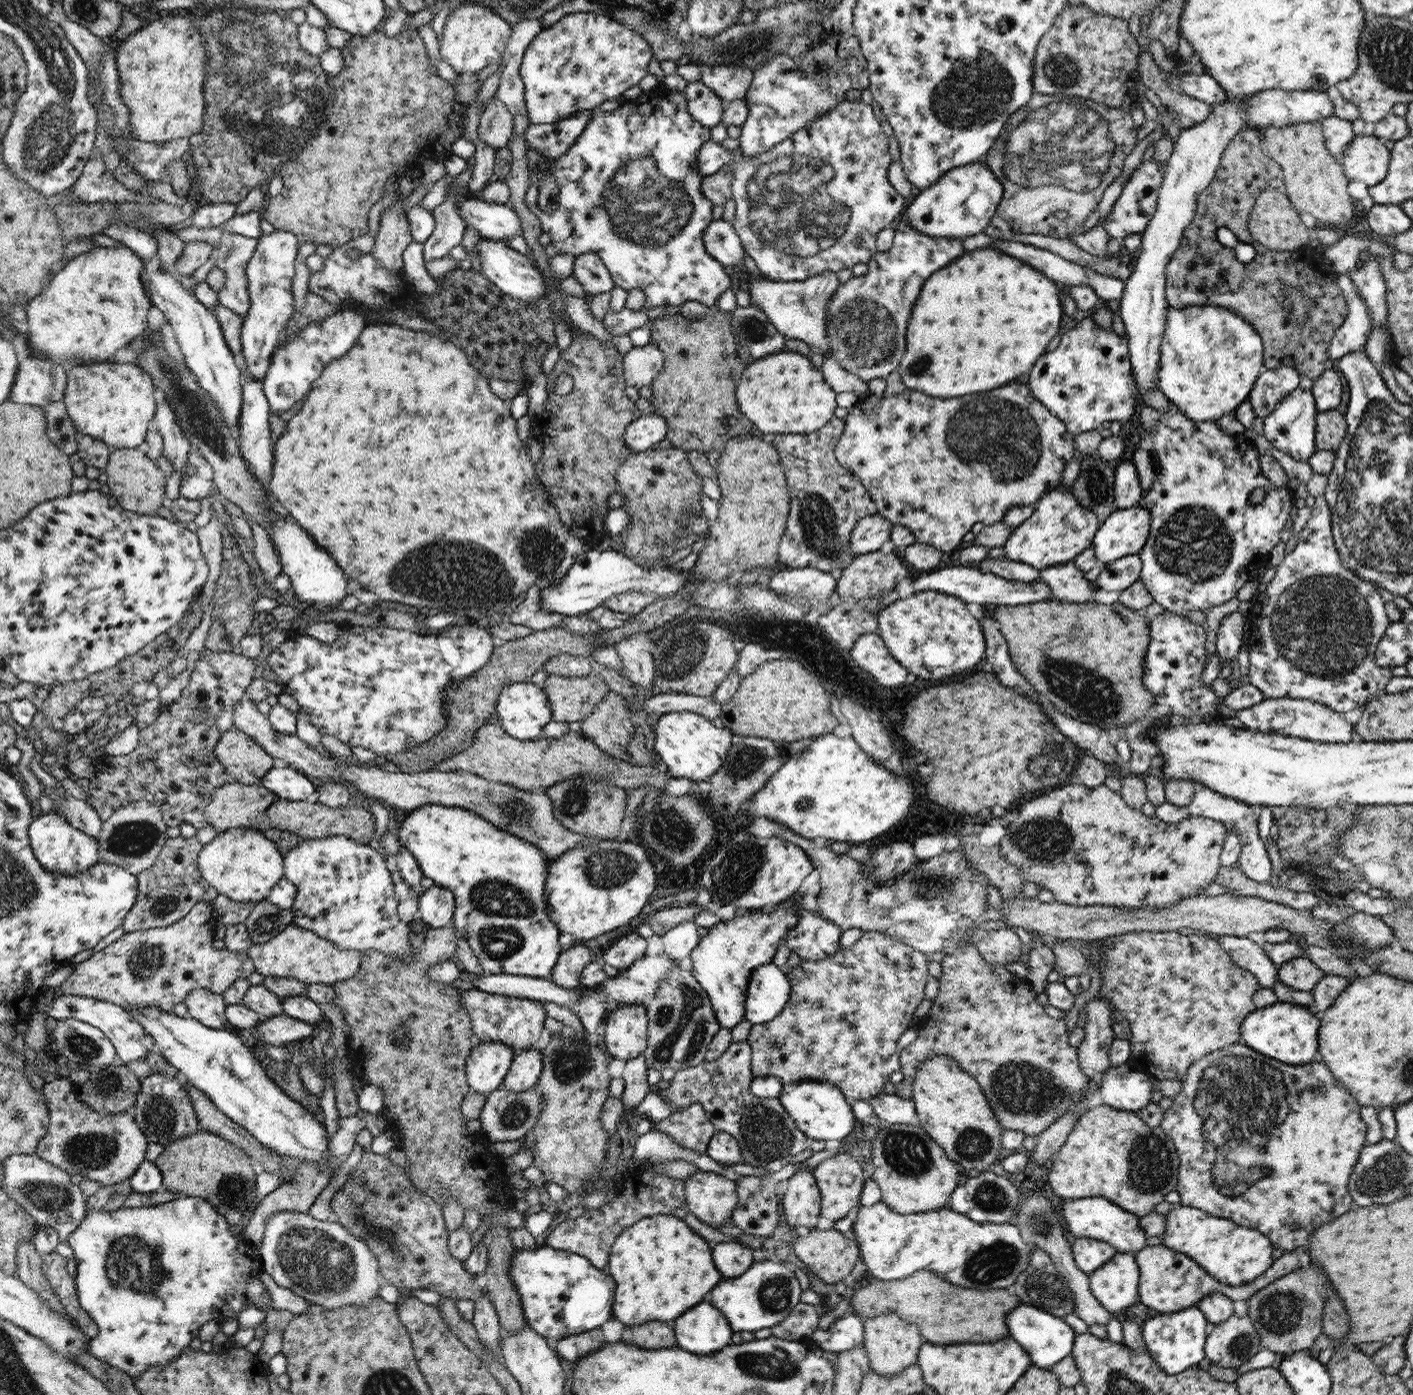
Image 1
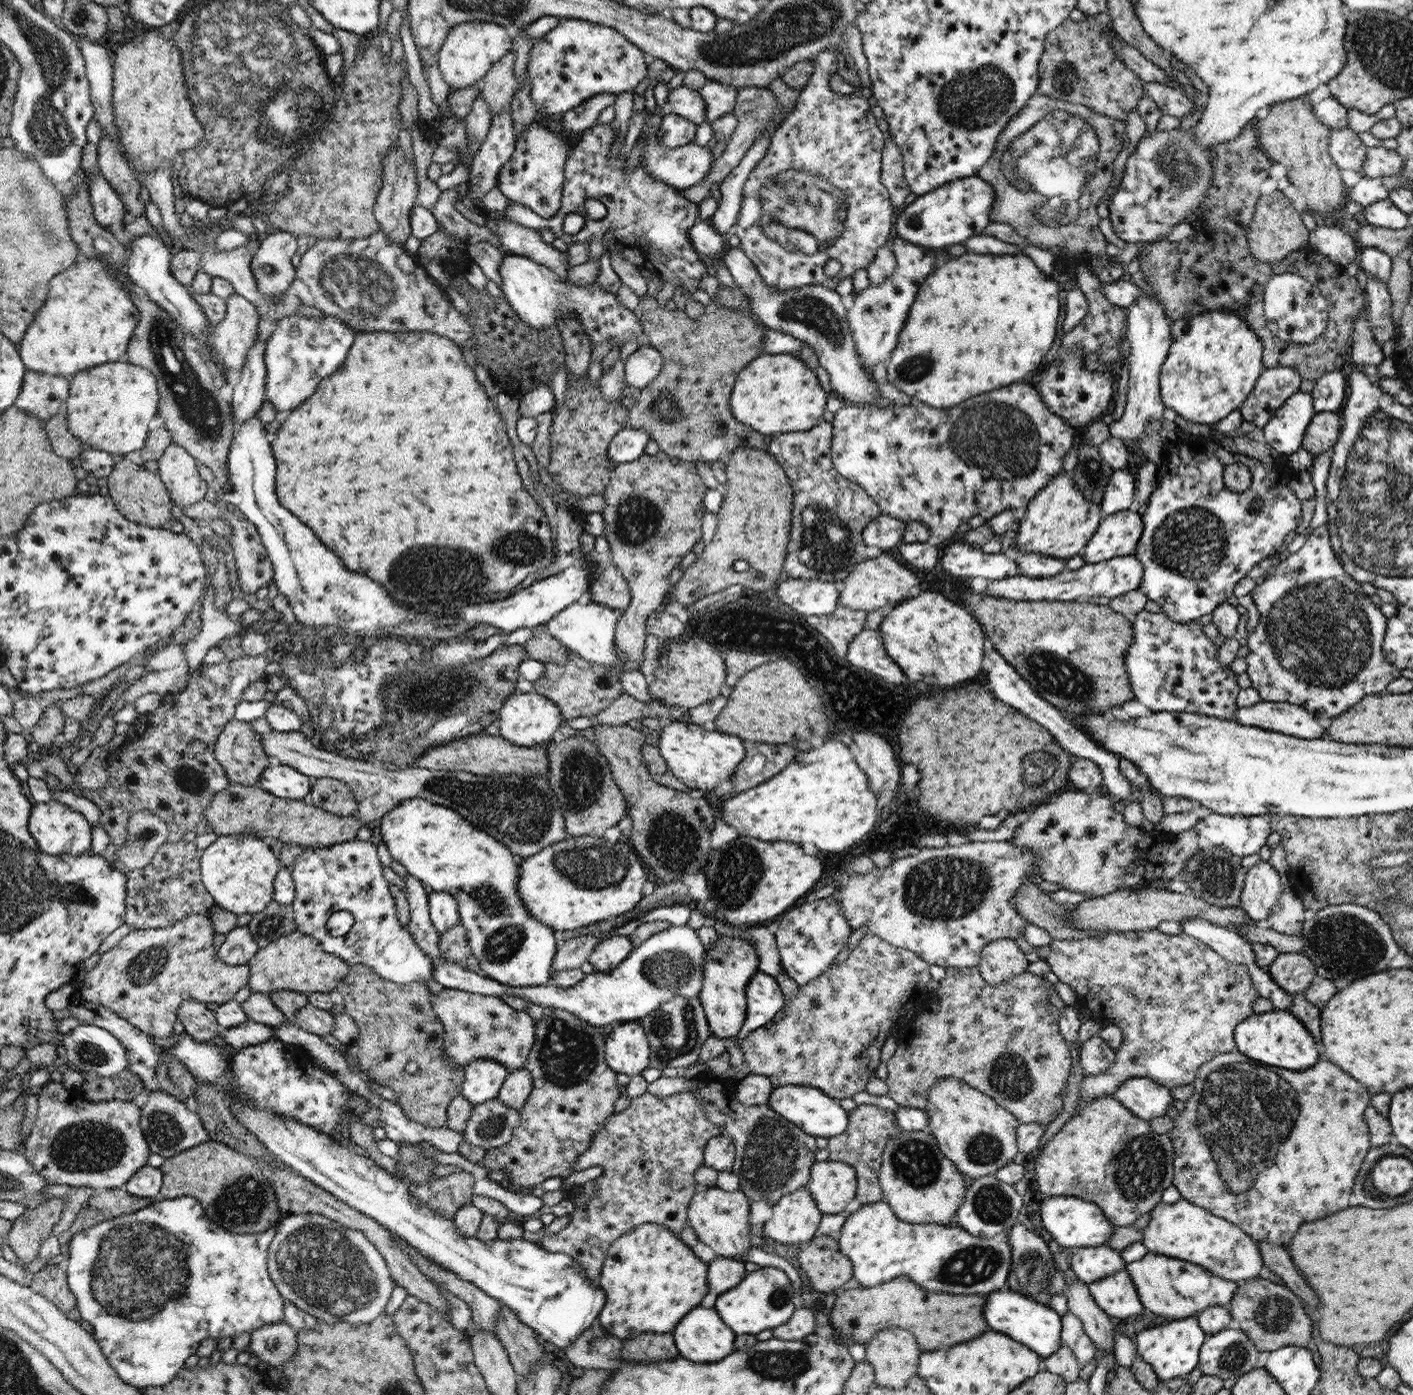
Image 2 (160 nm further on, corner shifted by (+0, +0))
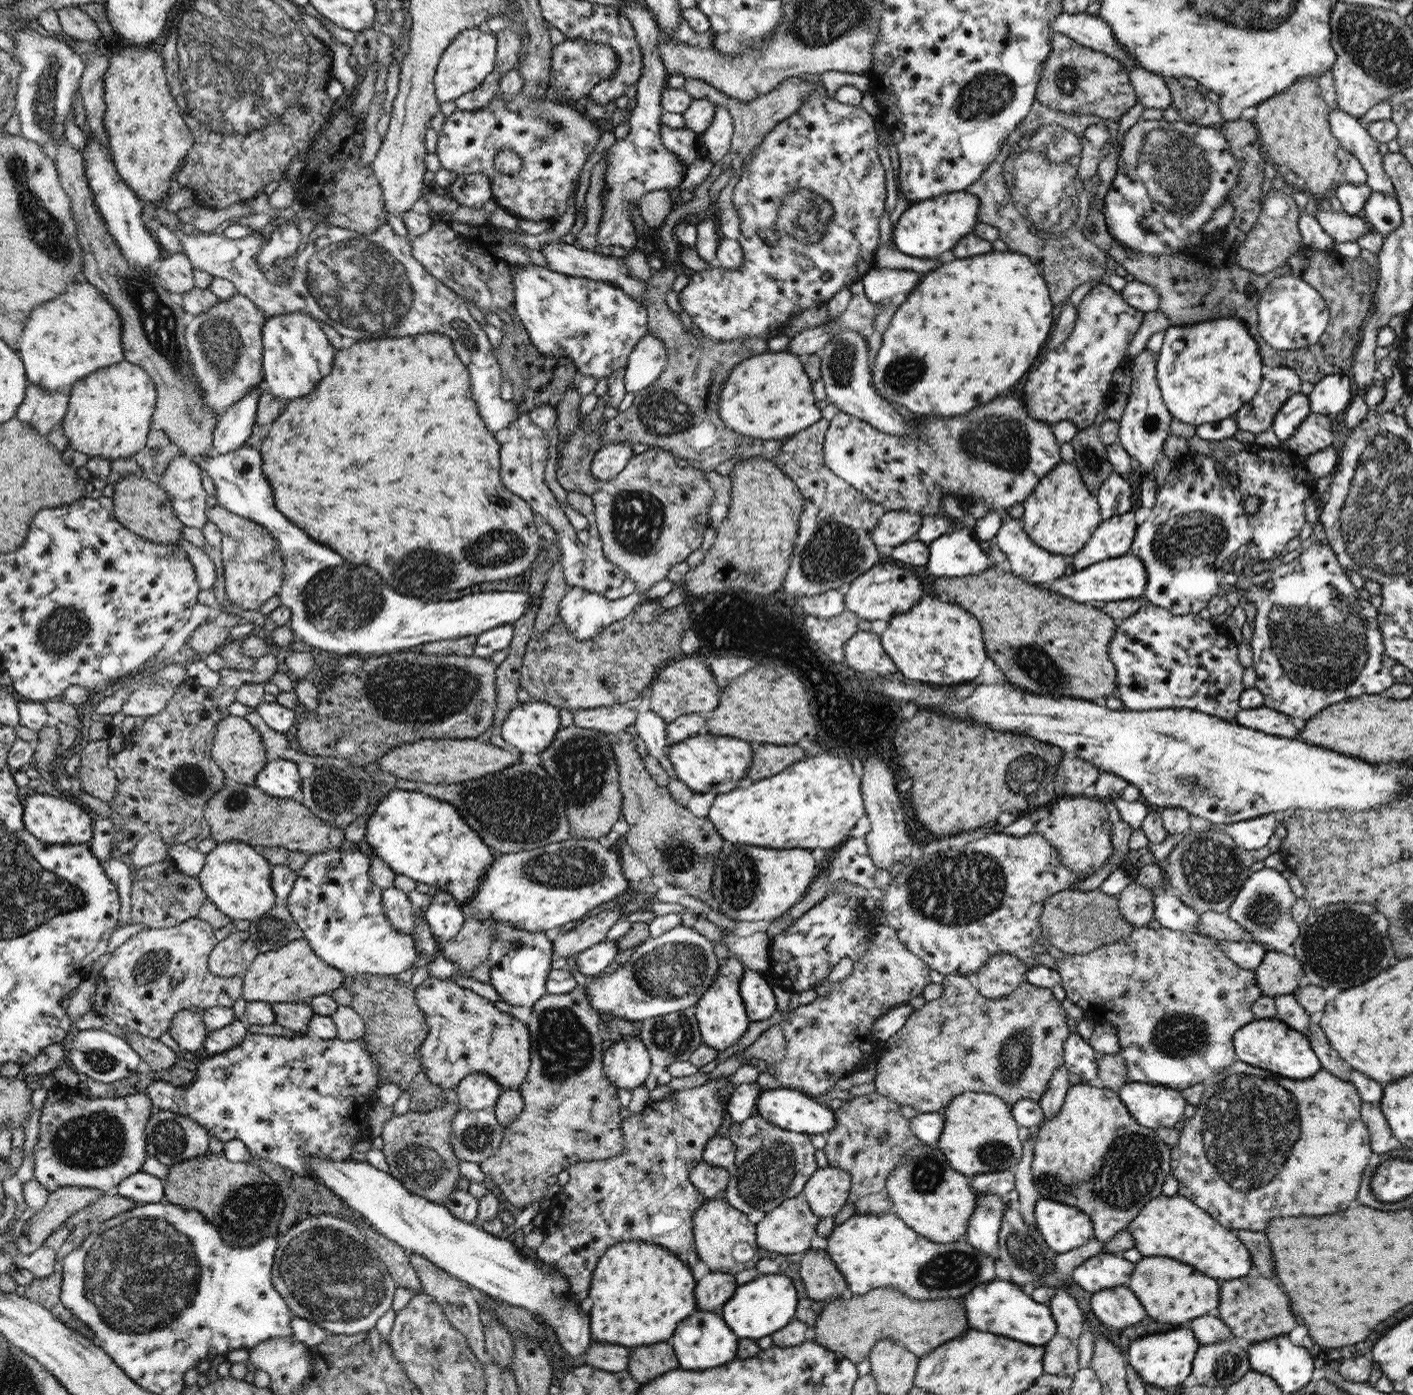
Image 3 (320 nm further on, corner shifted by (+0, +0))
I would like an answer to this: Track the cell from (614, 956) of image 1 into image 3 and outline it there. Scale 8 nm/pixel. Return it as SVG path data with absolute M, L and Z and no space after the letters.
M602 941L577 954L577 972L585 976L600 975L607 966L614 962L620 952L617 941Z

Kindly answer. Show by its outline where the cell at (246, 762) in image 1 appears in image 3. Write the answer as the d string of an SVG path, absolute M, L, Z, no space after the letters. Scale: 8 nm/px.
M227 717L228 720L220 721L220 732L215 732L216 744L212 745L212 752L216 752L216 760L220 760L223 772L228 772L228 782L255 785L259 773L267 767L263 735L245 717Z

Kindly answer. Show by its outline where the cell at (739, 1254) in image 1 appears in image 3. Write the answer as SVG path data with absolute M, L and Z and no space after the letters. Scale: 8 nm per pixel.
M712 1273L696 1284L696 1305L698 1311L718 1312L734 1297L737 1284L735 1276L728 1273Z

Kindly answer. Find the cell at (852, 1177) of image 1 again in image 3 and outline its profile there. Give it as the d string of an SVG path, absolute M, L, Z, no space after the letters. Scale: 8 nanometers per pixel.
M819 1168L804 1185L804 1196L816 1216L828 1218L838 1215L851 1194L851 1176L843 1168Z

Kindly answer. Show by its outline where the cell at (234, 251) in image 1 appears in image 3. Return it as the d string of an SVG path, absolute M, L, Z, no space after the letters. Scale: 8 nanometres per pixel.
M236 293L204 312L202 318L210 320L206 320L201 328L198 316L194 316L194 320L187 324L188 353L197 387L203 390L203 404L220 420L233 404L262 382L263 338L260 336L263 336L262 326L266 322L266 314L246 296Z

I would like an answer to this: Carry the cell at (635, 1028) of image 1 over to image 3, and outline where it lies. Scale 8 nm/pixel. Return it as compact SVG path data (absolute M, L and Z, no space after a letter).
M641 1036L624 1037L604 1053L604 1068L612 1084L628 1091L643 1086L652 1075L651 1055Z

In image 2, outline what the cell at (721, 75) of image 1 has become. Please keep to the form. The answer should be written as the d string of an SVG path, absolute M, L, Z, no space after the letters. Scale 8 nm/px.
M707 80L698 91L702 93L705 102L706 123L711 124L717 118L733 112L738 88L734 88L731 84Z

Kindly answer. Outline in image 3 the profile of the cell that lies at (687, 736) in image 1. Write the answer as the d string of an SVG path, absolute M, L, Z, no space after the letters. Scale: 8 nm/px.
M698 733L682 742L668 746L668 756L677 778L694 793L726 795L736 789L736 784L746 776L752 764L750 743L739 737L716 736Z

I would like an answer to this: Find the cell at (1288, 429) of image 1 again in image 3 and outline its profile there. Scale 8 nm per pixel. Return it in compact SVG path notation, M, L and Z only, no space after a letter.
M1303 393L1293 394L1283 404L1282 409L1272 423L1272 430L1280 441L1288 440L1292 433L1312 413L1308 395Z

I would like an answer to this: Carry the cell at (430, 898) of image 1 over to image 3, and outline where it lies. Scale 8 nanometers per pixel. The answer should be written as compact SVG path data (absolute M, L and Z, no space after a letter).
M431 891L432 902L425 908L427 923L435 942L444 945L450 942L466 921L459 902L443 891Z

